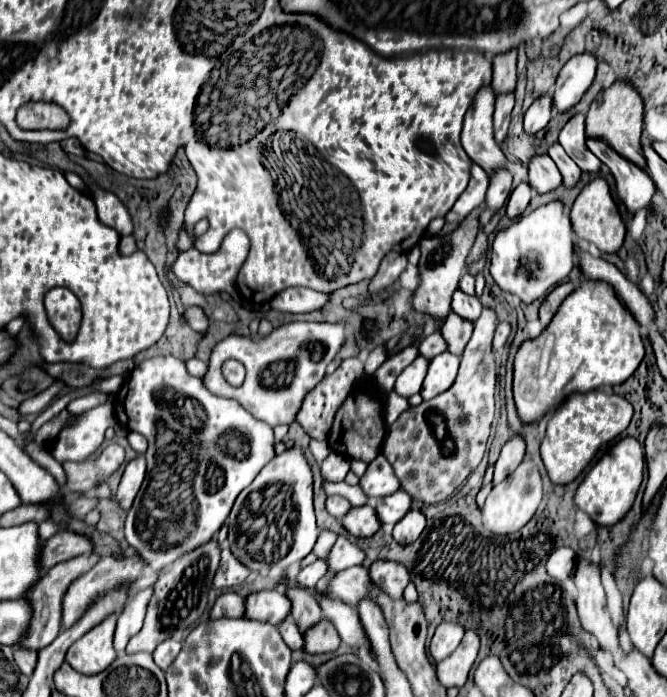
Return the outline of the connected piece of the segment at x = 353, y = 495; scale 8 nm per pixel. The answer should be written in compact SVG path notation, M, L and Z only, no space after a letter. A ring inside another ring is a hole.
M323 480L323 490L325 490L325 494L327 496L331 496L331 494L339 494L339 496L343 496L343 498L347 498L353 506L363 506L365 502L367 502L367 496L363 494L363 490L359 488L359 486L349 486L349 484L345 484L345 482L325 482Z

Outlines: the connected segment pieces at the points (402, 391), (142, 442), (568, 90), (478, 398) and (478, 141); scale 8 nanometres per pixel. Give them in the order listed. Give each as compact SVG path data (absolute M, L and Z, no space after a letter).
M417 356L417 358L397 376L393 392L397 392L397 394L403 396L403 398L409 398L409 396L417 394L417 392L421 390L421 382L423 382L423 378L425 378L427 364L429 364L427 358Z
M129 432L129 434L127 434L127 442L129 442L129 446L131 446L135 452L139 452L139 454L143 454L143 452L147 450L147 440L145 440L141 434L137 434L137 432Z
M591 54L573 56L561 68L553 92L555 112L567 112L567 108L573 108L583 98L583 92L587 92L587 88L595 78L595 68L597 58Z
M483 308L481 316L475 320L473 336L463 350L461 366L453 386L433 400L407 408L393 424L387 426L381 454L391 462L401 488L419 502L437 504L447 500L483 458L495 412L493 396L497 366L491 350L493 332L495 312Z
M483 88L467 110L461 132L461 144L467 156L475 160L475 164L479 164L481 168L487 168L489 176L493 176L499 168L507 168L507 158L493 140L493 104L493 90Z

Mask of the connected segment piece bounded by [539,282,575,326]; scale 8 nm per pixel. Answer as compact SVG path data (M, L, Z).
M563 282L563 284L555 286L555 288L547 294L547 298L543 300L543 304L541 304L541 308L539 308L539 318L541 318L541 324L543 324L543 326L547 326L547 324L551 322L551 318L553 318L555 312L557 312L557 308L561 306L561 302L563 302L573 290L575 290L573 282Z

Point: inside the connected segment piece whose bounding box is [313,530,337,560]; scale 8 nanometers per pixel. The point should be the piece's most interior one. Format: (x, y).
(326, 538)

